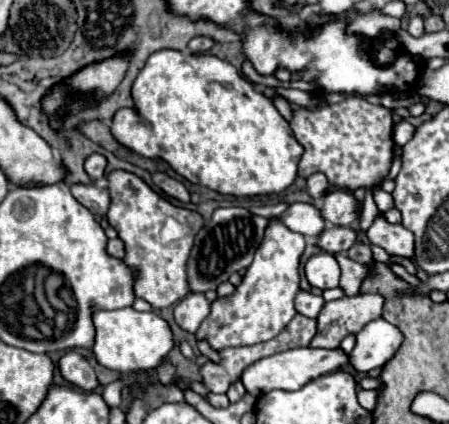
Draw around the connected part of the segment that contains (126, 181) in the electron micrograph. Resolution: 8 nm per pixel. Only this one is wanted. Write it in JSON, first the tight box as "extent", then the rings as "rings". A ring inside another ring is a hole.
{"extent":[107,171,203,309],"rings":[[[111,171],[107,175],[111,207],[107,213],[109,225],[119,233],[119,239],[125,243],[125,265],[133,271],[133,293],[139,299],[145,299],[151,307],[163,309],[181,301],[191,289],[185,273],[185,265],[189,261],[189,253],[193,247],[193,239],[197,231],[203,227],[203,217],[197,211],[189,211],[169,203],[165,197],[157,195],[141,177],[127,171]],[[165,219],[179,219],[181,225],[187,225],[191,231],[183,239],[163,245],[161,229]]]}

